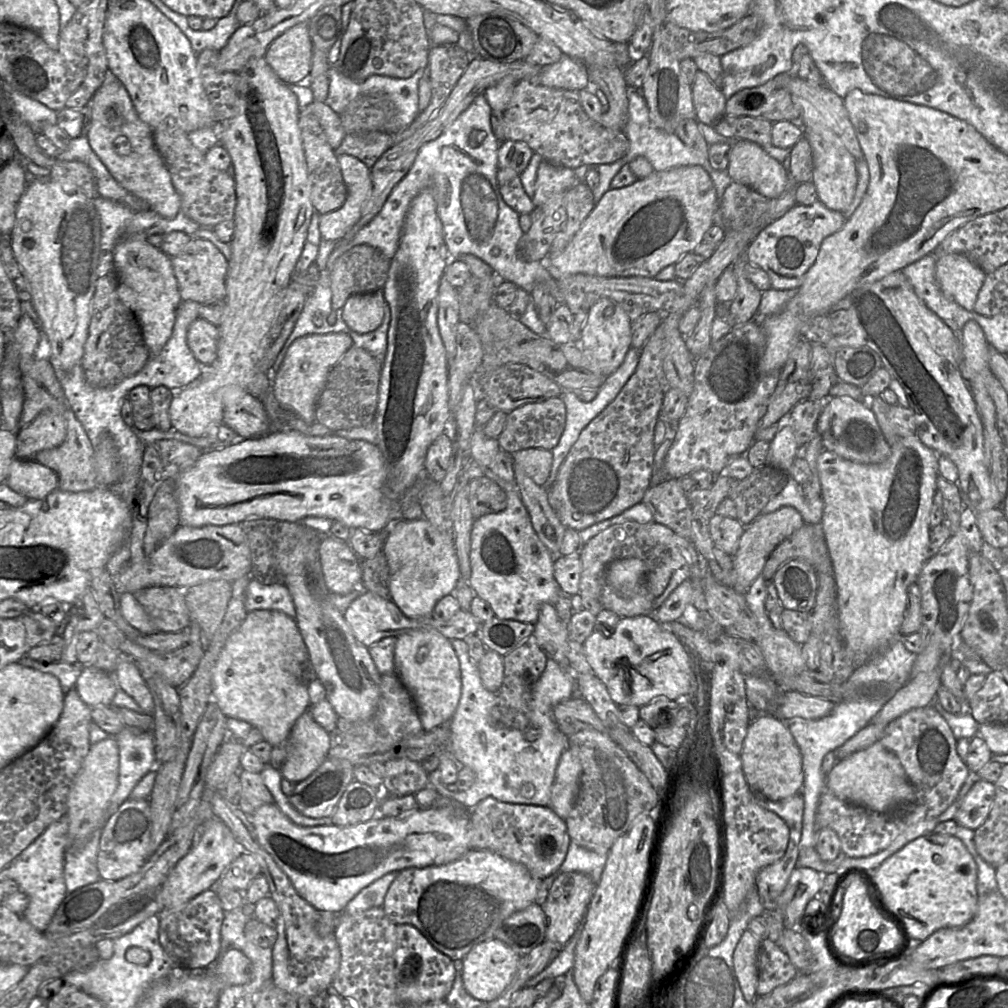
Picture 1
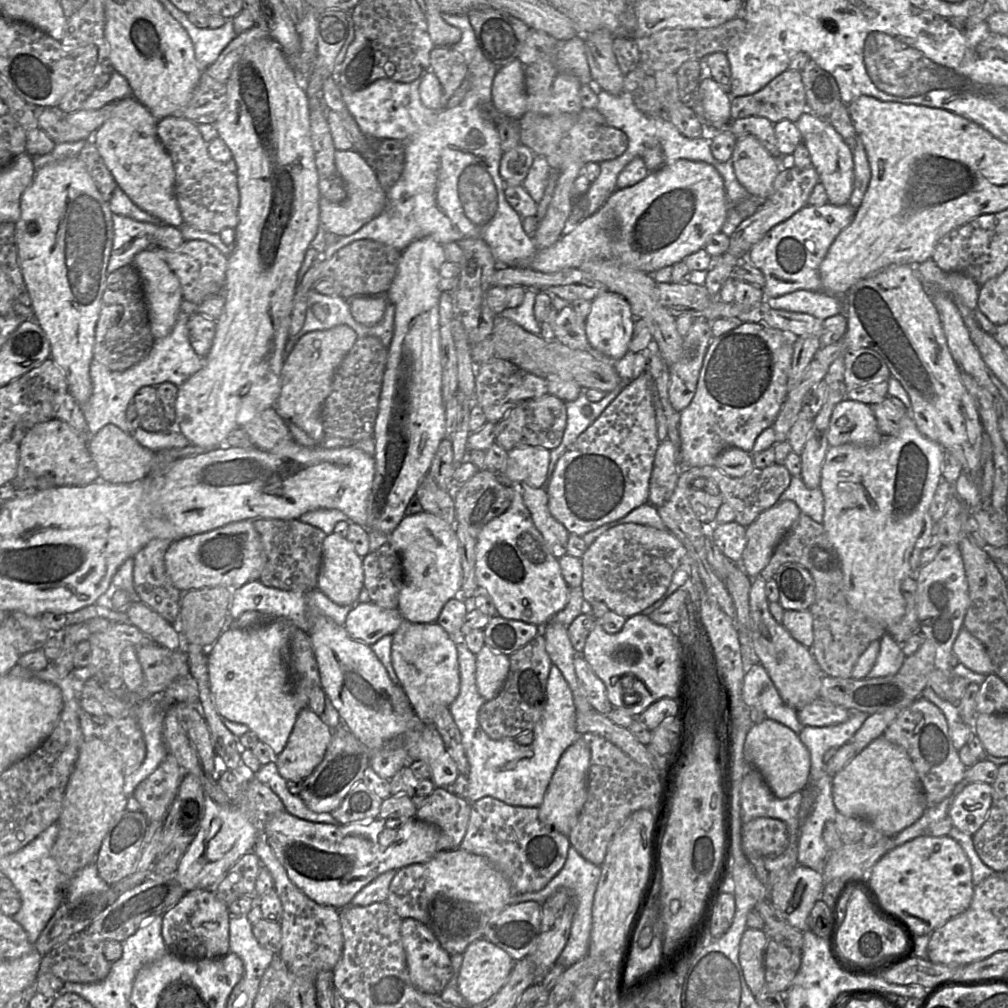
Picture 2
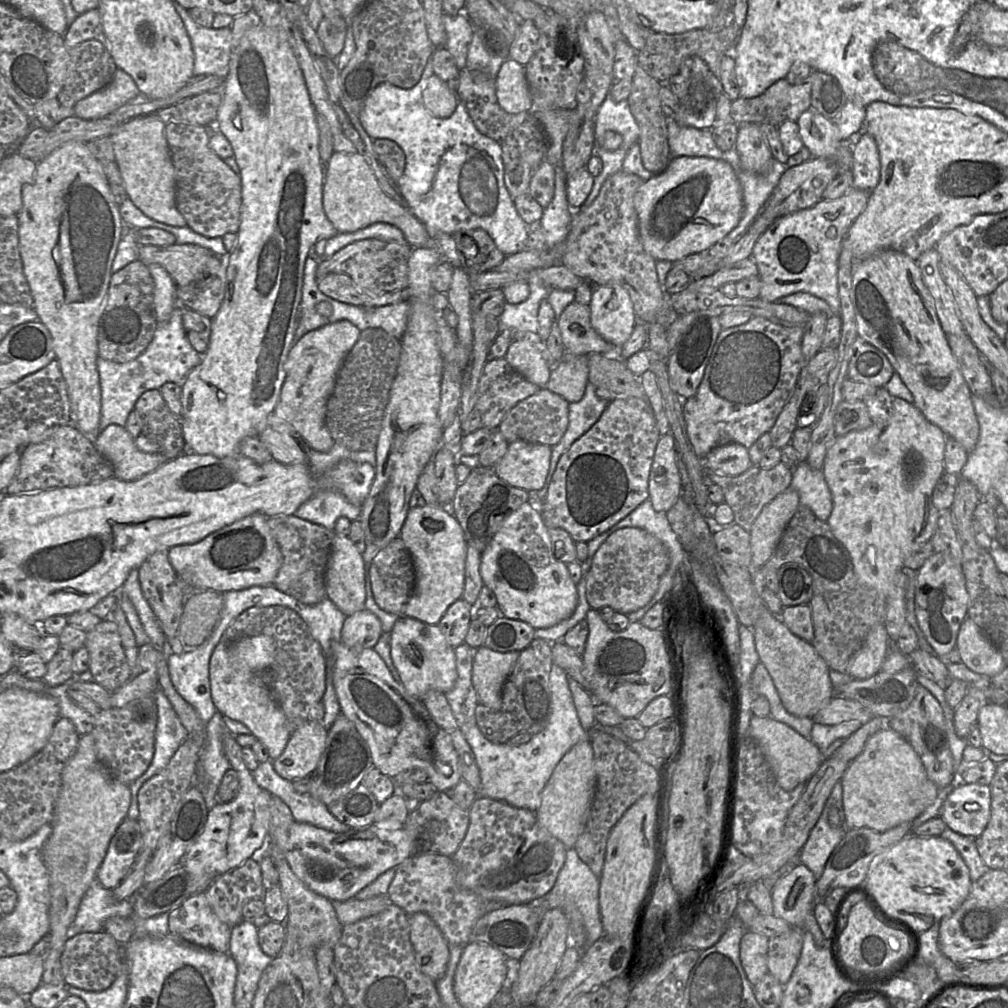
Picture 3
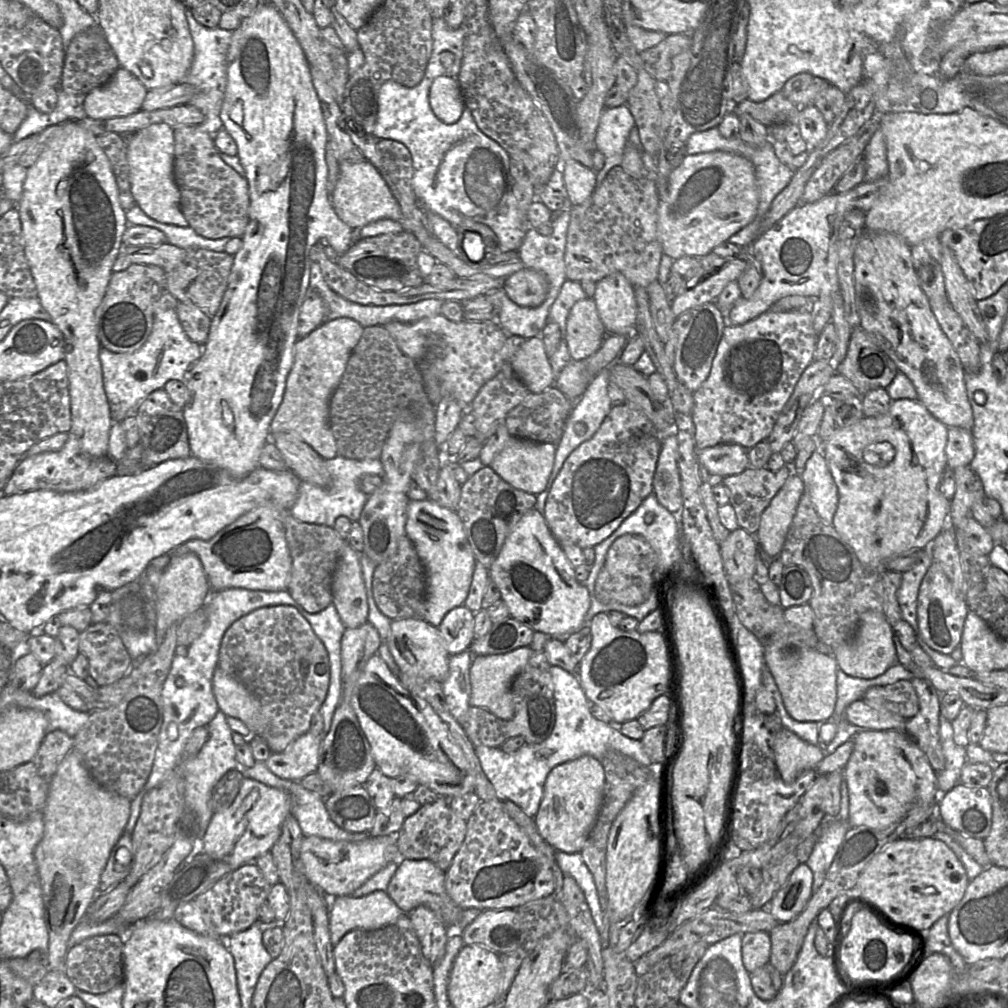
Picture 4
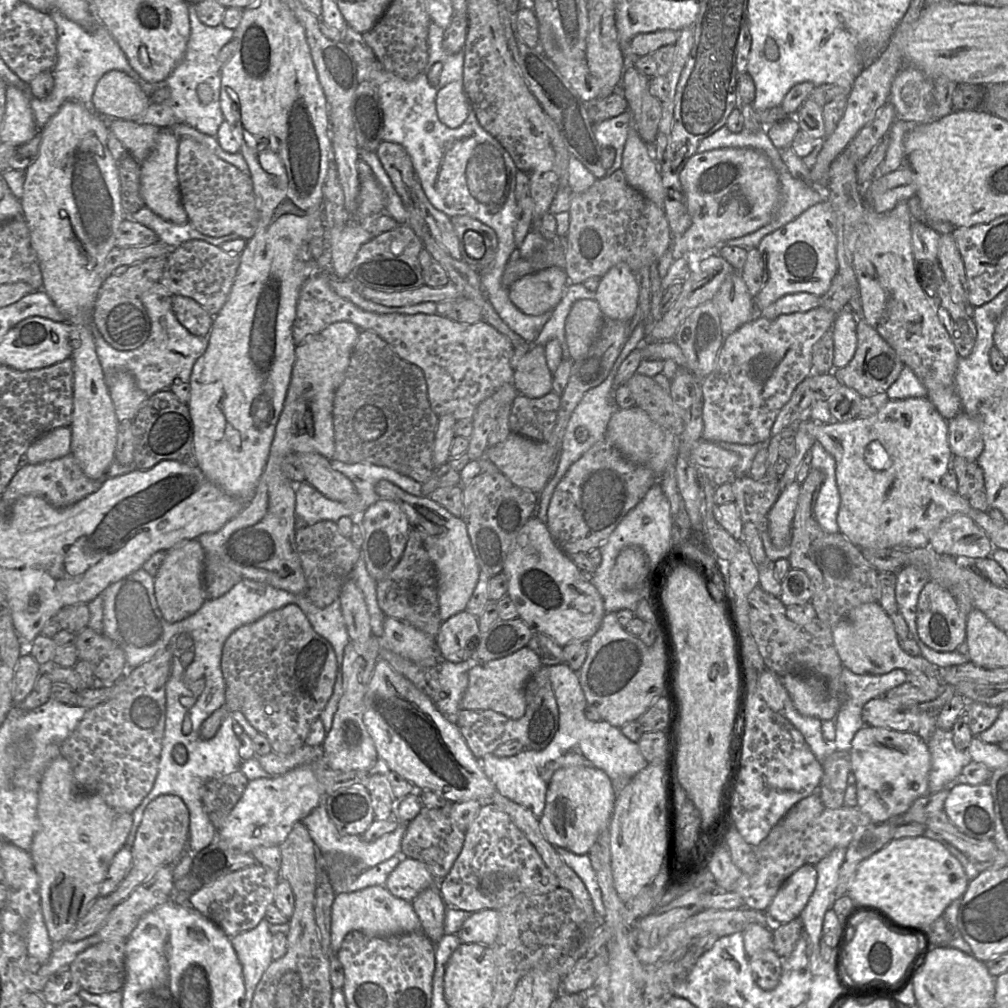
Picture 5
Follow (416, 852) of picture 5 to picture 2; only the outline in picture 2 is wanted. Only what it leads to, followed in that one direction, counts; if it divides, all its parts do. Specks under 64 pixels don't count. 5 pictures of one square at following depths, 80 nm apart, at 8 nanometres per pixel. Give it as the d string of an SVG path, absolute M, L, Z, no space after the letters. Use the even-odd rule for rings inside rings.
M435 788L417 810L415 818L434 825L440 832L439 849L459 848L466 834L472 804L446 788Z

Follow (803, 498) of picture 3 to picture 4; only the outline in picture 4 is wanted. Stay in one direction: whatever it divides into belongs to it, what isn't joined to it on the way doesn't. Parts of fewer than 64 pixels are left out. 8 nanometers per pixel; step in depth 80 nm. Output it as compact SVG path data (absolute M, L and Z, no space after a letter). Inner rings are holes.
M820 448L812 453L800 477L818 516L832 525L838 506L838 489Z

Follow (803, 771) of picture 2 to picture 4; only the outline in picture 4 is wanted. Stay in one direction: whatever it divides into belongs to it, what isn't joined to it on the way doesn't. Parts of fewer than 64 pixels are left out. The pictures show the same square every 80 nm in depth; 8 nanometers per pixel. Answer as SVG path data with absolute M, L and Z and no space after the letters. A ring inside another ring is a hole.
M785 727L773 737L772 750L777 772L785 783L792 783L807 769L816 769L824 758L819 746L800 739Z

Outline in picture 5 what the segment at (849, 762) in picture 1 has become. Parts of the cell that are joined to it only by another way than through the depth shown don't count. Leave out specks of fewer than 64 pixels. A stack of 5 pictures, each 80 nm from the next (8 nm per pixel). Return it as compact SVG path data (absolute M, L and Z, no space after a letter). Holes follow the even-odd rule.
M864 726L853 737L849 751L851 772L857 786L857 807L868 815L872 823L883 823L905 813L920 797L929 793L931 756L927 743L917 734L898 732L882 727Z

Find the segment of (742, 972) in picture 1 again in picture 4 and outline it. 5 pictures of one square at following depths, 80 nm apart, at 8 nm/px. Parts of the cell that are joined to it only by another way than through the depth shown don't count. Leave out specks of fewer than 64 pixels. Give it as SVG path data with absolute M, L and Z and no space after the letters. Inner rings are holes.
M764 931L742 935L742 961L750 974L770 961L770 940L770 933Z

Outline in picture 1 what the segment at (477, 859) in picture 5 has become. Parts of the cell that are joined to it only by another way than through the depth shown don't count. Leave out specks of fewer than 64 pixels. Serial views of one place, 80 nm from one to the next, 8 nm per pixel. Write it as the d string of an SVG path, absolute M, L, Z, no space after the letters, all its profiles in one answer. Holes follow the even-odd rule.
M487 797L468 811L472 830L471 849L490 850L522 864L538 880L555 873L563 863L571 840L565 821L550 807L510 804Z

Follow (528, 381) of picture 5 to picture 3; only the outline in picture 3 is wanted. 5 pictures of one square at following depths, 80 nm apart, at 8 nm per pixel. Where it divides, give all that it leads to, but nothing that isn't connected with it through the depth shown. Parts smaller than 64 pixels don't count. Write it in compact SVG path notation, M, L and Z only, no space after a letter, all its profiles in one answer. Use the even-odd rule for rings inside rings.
M528 338L513 339L505 358L526 380L540 389L546 387L552 368L541 351Z

